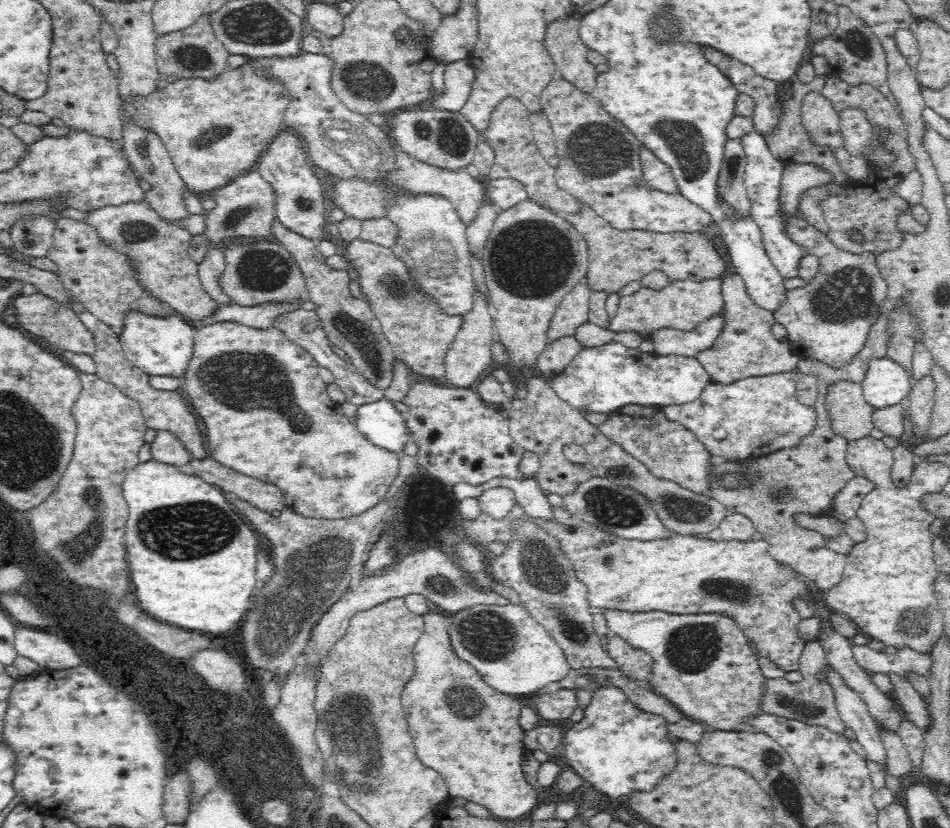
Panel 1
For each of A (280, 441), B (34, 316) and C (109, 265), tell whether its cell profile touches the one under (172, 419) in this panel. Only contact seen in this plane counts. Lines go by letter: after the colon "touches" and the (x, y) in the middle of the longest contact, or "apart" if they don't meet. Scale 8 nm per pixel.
A: touches (204, 448)
B: touches (85, 326)
C: touches (94, 316)

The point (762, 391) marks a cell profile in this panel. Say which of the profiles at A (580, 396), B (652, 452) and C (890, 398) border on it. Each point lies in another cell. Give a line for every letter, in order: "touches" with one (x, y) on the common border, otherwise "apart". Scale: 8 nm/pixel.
A: touches (687, 401)
B: touches (688, 432)
C: apart

